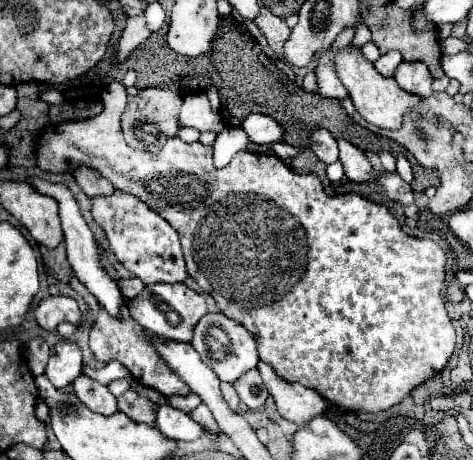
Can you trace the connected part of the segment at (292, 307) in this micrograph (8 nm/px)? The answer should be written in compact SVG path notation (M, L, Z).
M114 80L102 92L102 102L104 102L104 110L102 114L94 118L50 126L44 132L44 138L40 138L38 166L48 172L72 172L76 166L86 164L90 168L96 168L104 178L108 178L114 188L128 190L130 194L136 194L140 200L148 202L148 206L152 206L162 218L166 218L174 226L174 230L180 234L188 274L200 284L202 290L206 290L216 300L216 304L228 318L238 320L256 336L260 360L268 362L282 378L288 378L288 382L300 382L306 388L314 388L316 392L320 392L324 398L328 398L340 408L382 412L400 404L424 380L440 374L440 370L446 366L446 362L450 360L456 348L456 330L446 312L446 304L442 296L446 254L438 244L434 244L432 240L418 240L414 236L408 236L400 228L398 220L388 212L386 206L374 204L372 200L366 200L354 192L326 196L324 186L316 174L298 174L278 156L240 152L232 158L232 162L226 168L218 170L214 168L214 162L212 162L212 146L204 146L200 142L186 144L180 138L170 138L158 154L132 150L124 142L122 130L120 130L120 114L122 114L122 108L126 106L124 84Z

